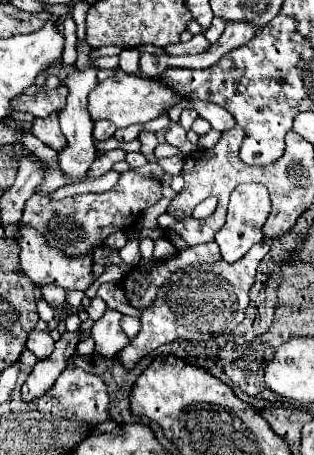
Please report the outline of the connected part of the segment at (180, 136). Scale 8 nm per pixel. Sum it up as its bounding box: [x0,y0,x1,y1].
[166,124,196,156]

